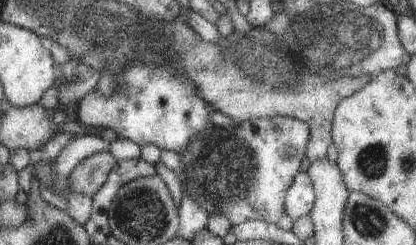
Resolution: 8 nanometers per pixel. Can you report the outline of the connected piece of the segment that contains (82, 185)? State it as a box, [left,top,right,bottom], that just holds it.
[69,151,117,197]

